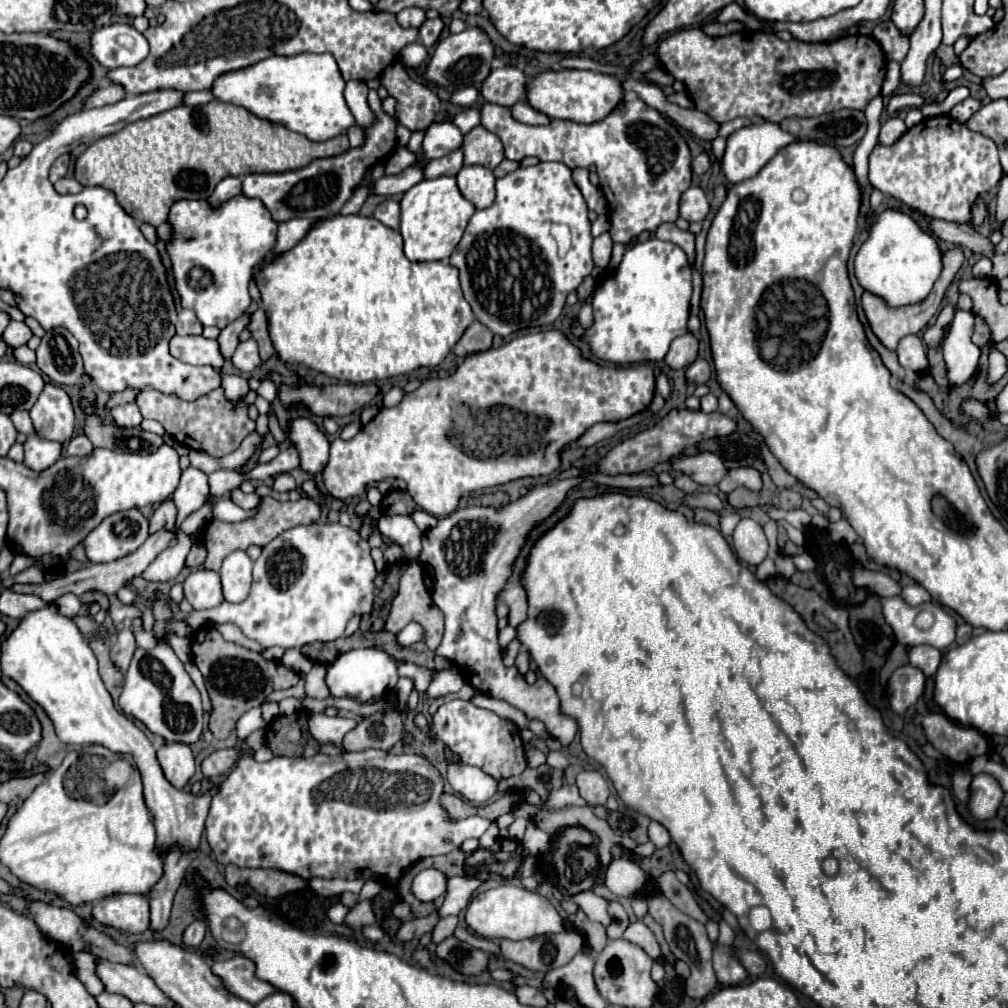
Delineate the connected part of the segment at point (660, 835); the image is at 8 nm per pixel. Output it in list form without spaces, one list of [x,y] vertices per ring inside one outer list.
[[[651,821],[651,825],[649,825],[649,841],[653,841],[653,845],[655,845],[657,849],[661,849],[661,847],[669,845],[671,839],[669,839],[667,829],[665,829],[661,823]]]

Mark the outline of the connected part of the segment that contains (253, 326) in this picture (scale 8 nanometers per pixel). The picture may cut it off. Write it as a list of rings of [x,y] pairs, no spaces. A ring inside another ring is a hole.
[[[261,307],[249,315],[249,325],[247,325],[247,329],[249,329],[249,331],[253,333],[253,337],[257,339],[260,349],[259,353],[261,357],[263,357],[263,363],[265,363],[271,358],[271,355],[273,355],[273,345],[269,337],[267,315]]]

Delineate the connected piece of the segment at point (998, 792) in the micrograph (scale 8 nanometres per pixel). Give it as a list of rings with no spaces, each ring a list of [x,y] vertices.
[[[979,773],[971,783],[971,799],[969,809],[977,819],[989,819],[997,813],[1003,801],[1003,789],[995,777],[989,773]]]

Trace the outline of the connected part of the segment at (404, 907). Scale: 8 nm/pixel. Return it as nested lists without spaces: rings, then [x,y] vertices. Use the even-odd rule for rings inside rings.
[[[399,901],[399,903],[393,905],[393,915],[395,915],[397,919],[401,919],[401,921],[415,919],[415,915],[413,915],[413,911],[411,911],[411,905],[405,903],[405,901]]]

